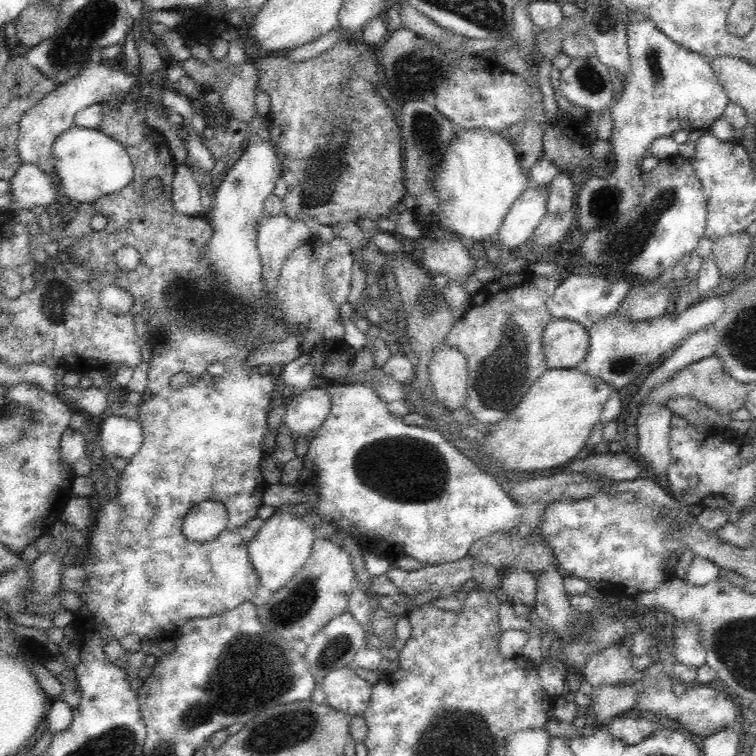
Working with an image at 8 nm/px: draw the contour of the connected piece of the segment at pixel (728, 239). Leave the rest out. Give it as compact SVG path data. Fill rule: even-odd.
M742 230L742 232L724 234L712 240L712 253L721 277L732 276L744 266L752 239L754 238L746 230Z

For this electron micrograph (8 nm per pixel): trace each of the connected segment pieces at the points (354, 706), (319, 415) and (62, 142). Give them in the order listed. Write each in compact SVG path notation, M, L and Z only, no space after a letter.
M347 666L329 672L322 680L322 690L326 703L349 714L362 714L369 702L373 685L356 675L356 671Z
M331 384L329 387L310 387L303 390L295 395L291 395L286 400L286 412L282 417L283 422L289 428L291 434L296 434L296 436L309 435L311 436L315 430L326 420L329 410L331 409Z
M73 125L54 142L52 148L55 173L64 186L65 196L78 202L93 203L100 196L111 195L130 184L134 165L126 148L99 129Z

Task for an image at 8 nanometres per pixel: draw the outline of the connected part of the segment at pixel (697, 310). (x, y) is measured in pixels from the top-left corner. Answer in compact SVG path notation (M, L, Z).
M713 293L691 304L686 310L680 311L676 318L660 317L635 323L624 321L618 316L609 316L599 320L588 329L588 354L584 358L581 368L588 371L590 375L602 379L612 388L620 390L636 374L640 374L643 368L662 360L663 354L675 349L690 334L716 322L724 314L724 310L728 310L732 306L734 300L736 300L734 293L726 296Z

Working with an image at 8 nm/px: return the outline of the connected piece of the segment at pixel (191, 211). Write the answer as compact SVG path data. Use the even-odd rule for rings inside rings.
M189 164L176 166L172 183L171 201L174 210L186 216L204 213L200 202L200 187L194 174L195 167Z

